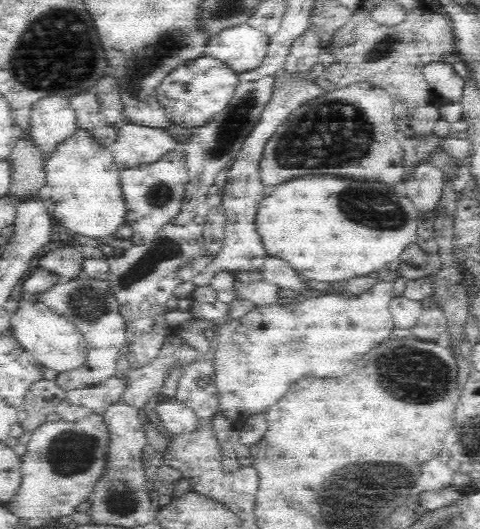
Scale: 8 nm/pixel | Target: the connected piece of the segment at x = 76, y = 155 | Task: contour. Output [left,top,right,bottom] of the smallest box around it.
[44,130,128,237]

